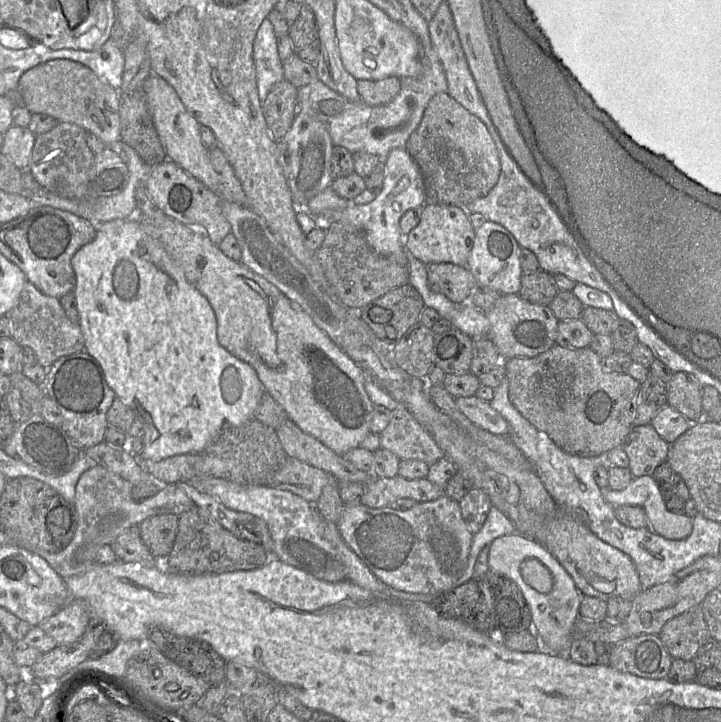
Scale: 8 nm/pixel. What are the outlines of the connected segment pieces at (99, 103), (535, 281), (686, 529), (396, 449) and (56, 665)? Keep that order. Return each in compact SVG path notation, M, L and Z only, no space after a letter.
M71 58L51 59L34 65L17 84L22 103L32 114L43 113L58 122L70 122L92 132L106 146L121 140L119 90L103 81L93 70Z
M539 269L522 274L518 295L534 304L549 305L558 291L553 276Z
M653 476L633 478L623 490L601 488L601 493L605 501L614 508L622 505L642 508L649 520L649 528L665 539L682 540L692 532L692 518L667 509Z
M404 405L392 411L390 422L379 437L381 448L391 451L400 460L420 460L432 465L445 457L433 437L416 421Z
M93 616L82 637L74 643L57 645L32 666L40 679L61 678L88 658L99 658L116 646L116 636L99 618Z

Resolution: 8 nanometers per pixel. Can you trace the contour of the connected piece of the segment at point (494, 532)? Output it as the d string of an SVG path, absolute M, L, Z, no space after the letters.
M492 506L483 527L478 533L473 535L467 567L463 575L456 582L455 587L461 586L473 578L477 558L485 546L489 546L498 537L513 534L519 535L512 521L499 509Z

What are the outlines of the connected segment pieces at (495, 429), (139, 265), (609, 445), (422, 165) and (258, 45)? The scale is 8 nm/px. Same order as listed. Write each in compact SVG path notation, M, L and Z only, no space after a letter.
M476 395L455 398L458 409L476 426L500 436L509 436L507 421L489 403Z
M136 211L131 219L117 219L103 225L96 225L94 240L81 247L71 259L71 266L76 277L73 294L79 313L79 325L84 337L85 351L99 362L106 381L116 396L133 409L144 422L144 447L136 455L137 459L162 460L181 454L201 453L223 431L239 427L253 420L265 390L254 369L246 362L233 356L219 344L217 339L217 320L208 300L188 282L165 248L144 231L140 223L140 216L141 214Z
M554 344L532 358L504 361L508 397L519 413L559 448L578 456L598 456L623 446L634 426L641 382L627 372L606 369L591 349Z
M446 92L430 99L406 150L422 173L427 203L465 208L486 196L500 176L498 151L487 127Z
M269 19L261 23L252 48L256 86L261 103L272 86L284 79L282 61L278 53L278 40Z

